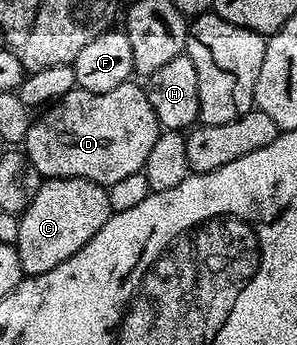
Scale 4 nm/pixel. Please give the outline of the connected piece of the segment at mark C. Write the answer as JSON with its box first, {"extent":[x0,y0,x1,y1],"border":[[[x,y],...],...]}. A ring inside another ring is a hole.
{"extent":[17,177,110,277],"border":[[[52,177],[43,180],[36,199],[19,216],[20,239],[17,243],[20,267],[27,277],[35,277],[52,267],[60,267],[64,259],[76,255],[104,223],[110,218],[107,186],[97,185],[88,179],[64,179]]]}

